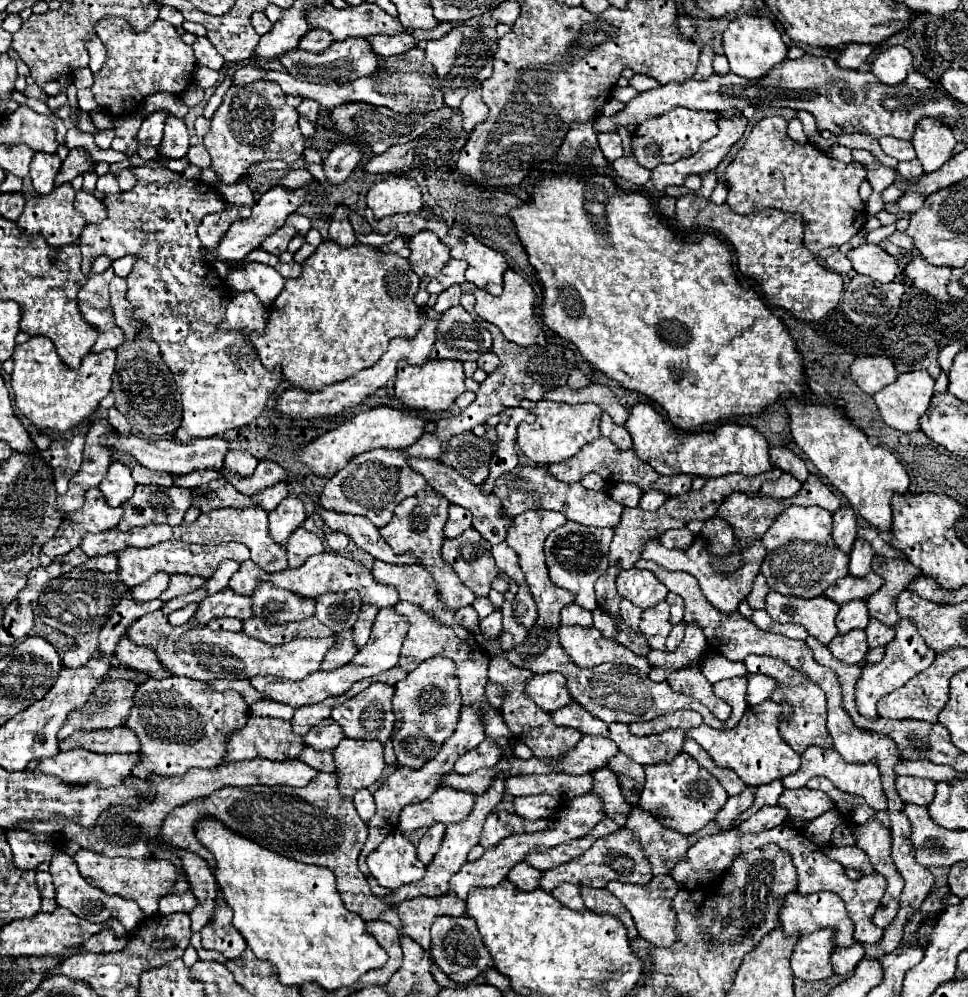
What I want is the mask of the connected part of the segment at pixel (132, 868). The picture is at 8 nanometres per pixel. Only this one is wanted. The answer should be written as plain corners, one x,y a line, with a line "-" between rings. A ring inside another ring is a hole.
78,850
72,860
78,864
80,876
90,884
98,886
106,894
118,894
122,898
134,900
146,916
158,912
158,900
166,894
178,894
190,890
190,884
180,876
178,868
168,860
130,860
130,858
106,858
92,850

